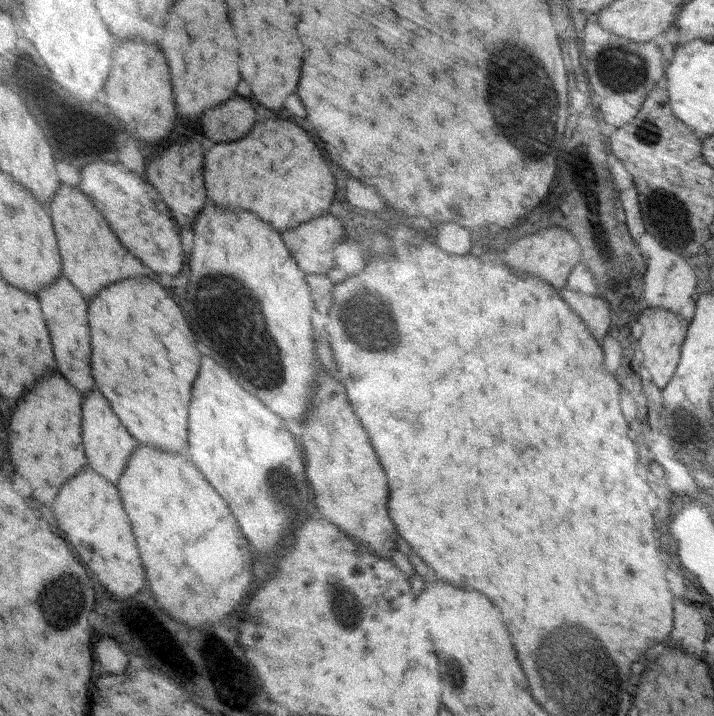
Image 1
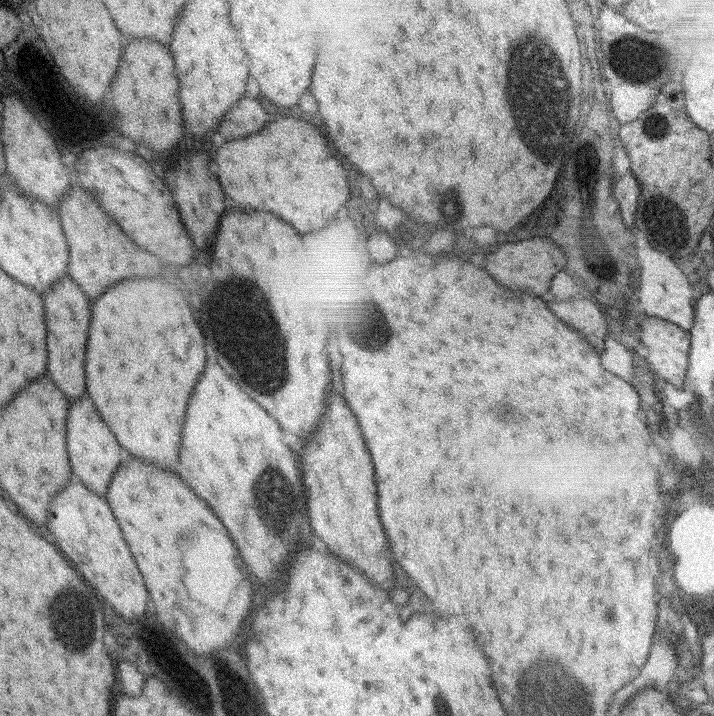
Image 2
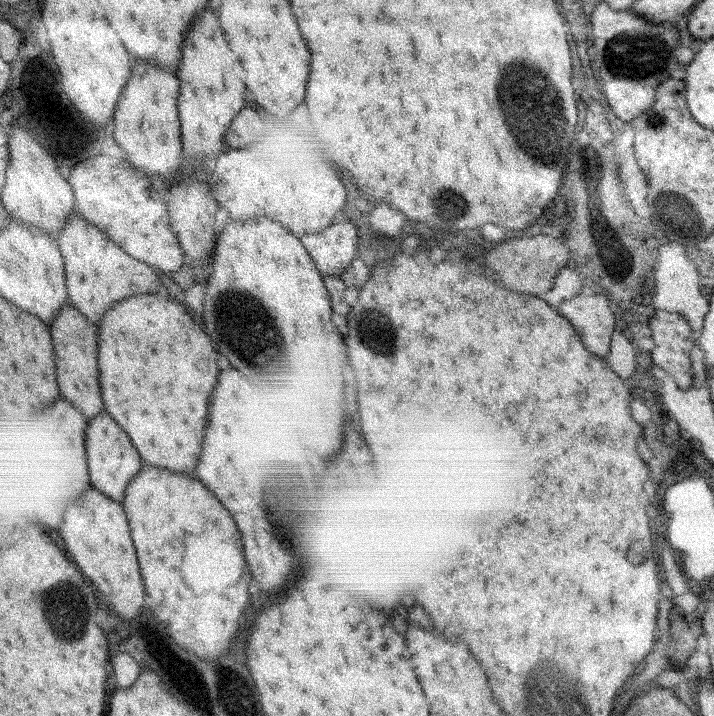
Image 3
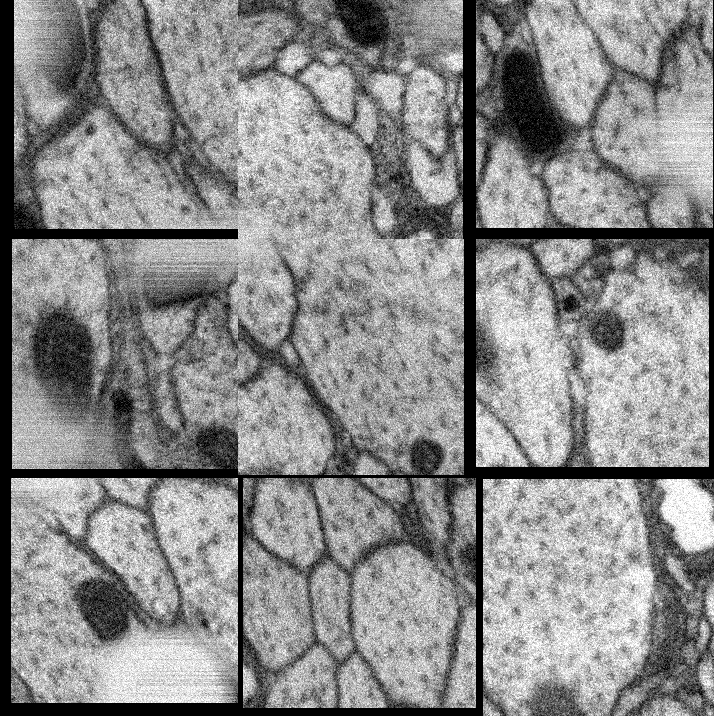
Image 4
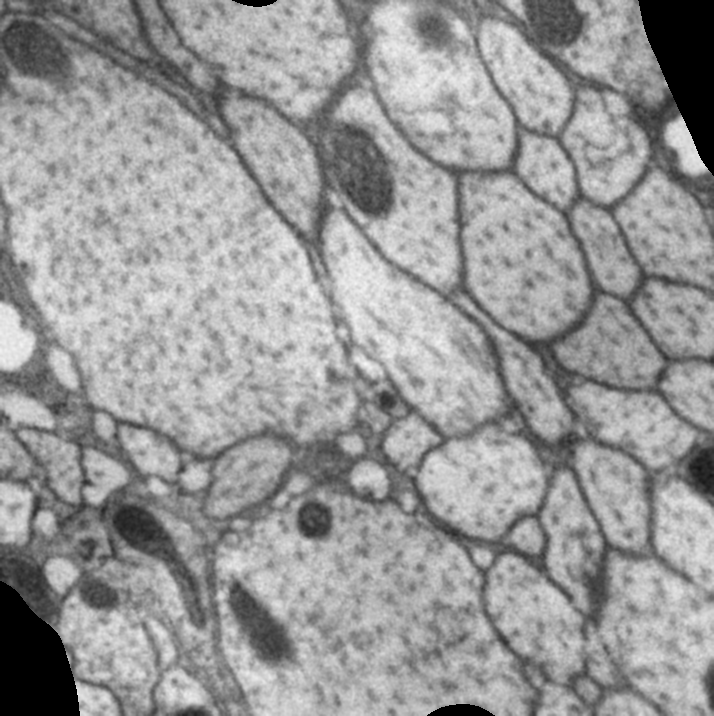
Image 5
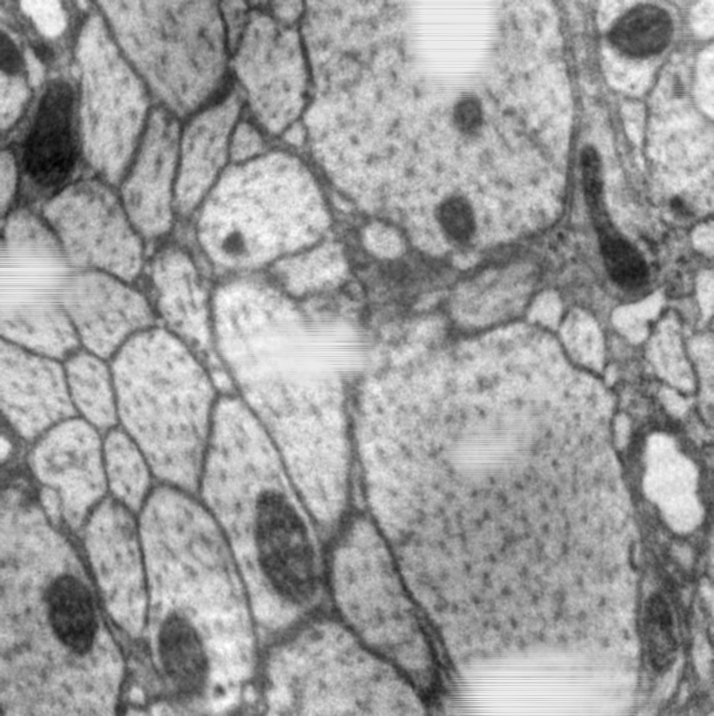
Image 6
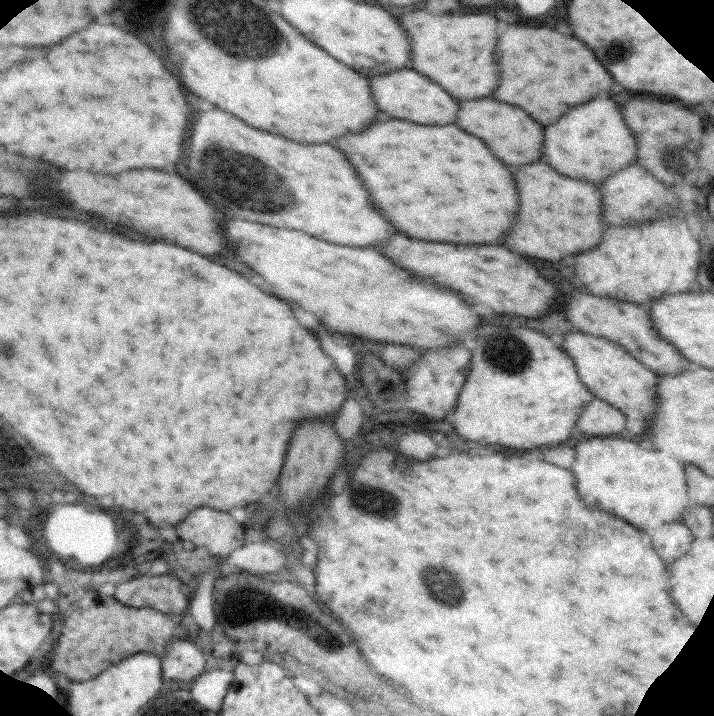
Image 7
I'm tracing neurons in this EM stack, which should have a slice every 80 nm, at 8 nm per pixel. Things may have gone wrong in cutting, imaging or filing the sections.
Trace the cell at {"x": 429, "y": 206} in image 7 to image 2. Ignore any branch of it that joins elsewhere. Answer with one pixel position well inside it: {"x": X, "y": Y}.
{"x": 145, "y": 355}

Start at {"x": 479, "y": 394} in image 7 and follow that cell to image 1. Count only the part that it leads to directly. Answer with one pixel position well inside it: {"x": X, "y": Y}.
{"x": 274, "y": 172}

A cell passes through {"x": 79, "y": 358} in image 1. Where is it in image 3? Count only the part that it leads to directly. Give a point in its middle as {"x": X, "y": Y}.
{"x": 77, "y": 338}

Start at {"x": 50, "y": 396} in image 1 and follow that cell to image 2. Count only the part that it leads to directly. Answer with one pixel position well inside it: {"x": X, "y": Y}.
{"x": 29, "y": 442}

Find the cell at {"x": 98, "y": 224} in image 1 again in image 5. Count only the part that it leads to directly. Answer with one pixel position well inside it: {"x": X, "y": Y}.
{"x": 610, "y": 347}

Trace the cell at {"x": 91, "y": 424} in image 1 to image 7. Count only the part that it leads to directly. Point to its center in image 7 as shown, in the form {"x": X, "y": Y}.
{"x": 403, "y": 95}

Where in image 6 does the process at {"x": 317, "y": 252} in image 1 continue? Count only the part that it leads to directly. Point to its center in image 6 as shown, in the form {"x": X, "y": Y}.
{"x": 320, "y": 270}

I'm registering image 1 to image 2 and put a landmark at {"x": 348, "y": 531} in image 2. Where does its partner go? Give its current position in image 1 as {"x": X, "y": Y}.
{"x": 359, "y": 526}

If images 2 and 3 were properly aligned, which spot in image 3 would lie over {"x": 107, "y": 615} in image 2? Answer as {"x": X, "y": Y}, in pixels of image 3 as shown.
{"x": 102, "y": 601}

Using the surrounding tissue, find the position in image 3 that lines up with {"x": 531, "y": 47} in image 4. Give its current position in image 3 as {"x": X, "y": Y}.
{"x": 48, "y": 56}

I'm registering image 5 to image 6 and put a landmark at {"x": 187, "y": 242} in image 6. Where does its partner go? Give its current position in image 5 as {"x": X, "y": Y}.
{"x": 537, "y": 431}

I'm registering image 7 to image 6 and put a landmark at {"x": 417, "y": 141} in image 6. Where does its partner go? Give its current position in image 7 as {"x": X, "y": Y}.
{"x": 467, "y": 539}

